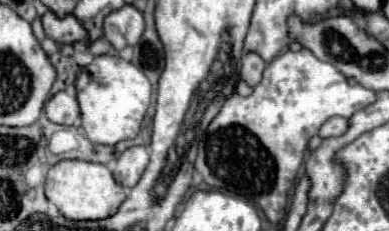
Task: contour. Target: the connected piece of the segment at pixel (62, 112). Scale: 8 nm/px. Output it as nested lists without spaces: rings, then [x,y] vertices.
[[[59,91],[47,101],[45,113],[53,123],[75,125],[79,119],[79,105],[73,95],[69,95],[67,91]]]

